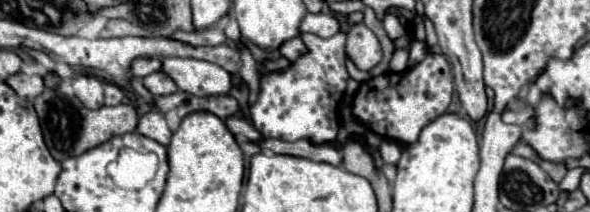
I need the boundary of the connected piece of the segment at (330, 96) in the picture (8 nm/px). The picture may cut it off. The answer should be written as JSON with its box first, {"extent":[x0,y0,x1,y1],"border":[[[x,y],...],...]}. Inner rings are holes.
{"extent":[251,33,349,145],"border":[[[305,33],[303,41],[309,53],[283,73],[269,73],[261,79],[261,93],[251,107],[251,121],[263,137],[281,141],[309,139],[317,145],[337,141],[337,107],[349,79],[345,69],[345,39],[345,33],[337,33],[329,39]]]}

